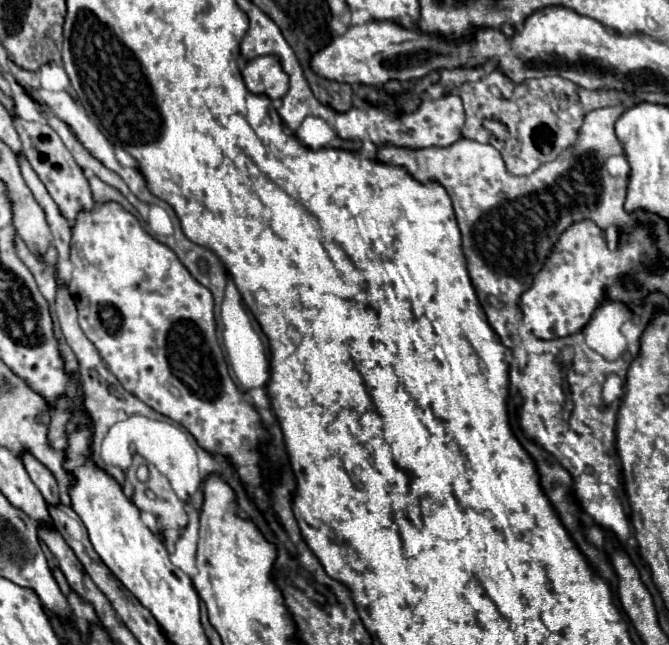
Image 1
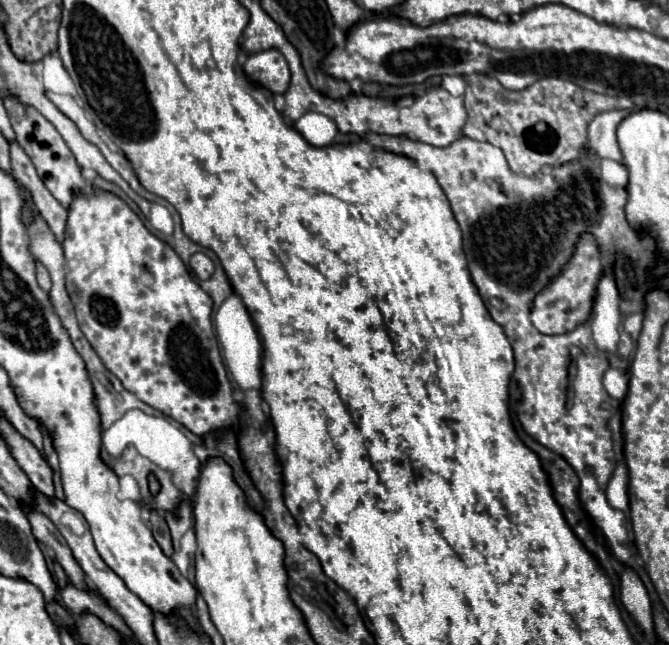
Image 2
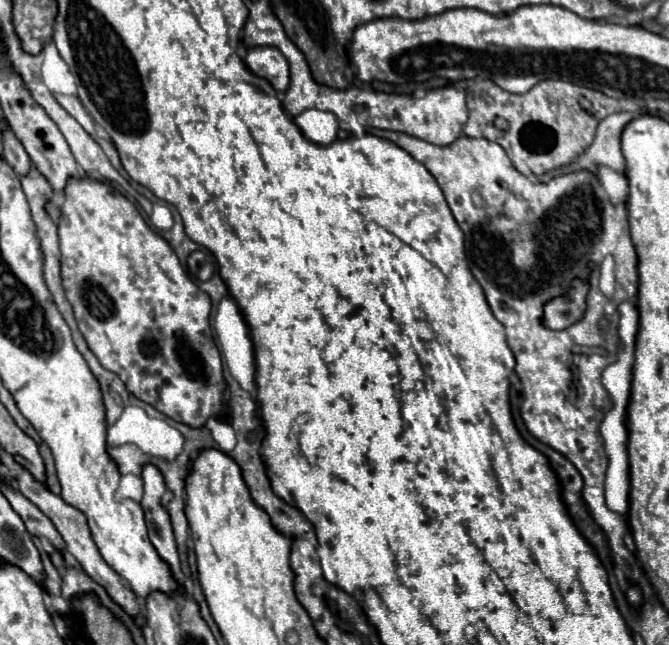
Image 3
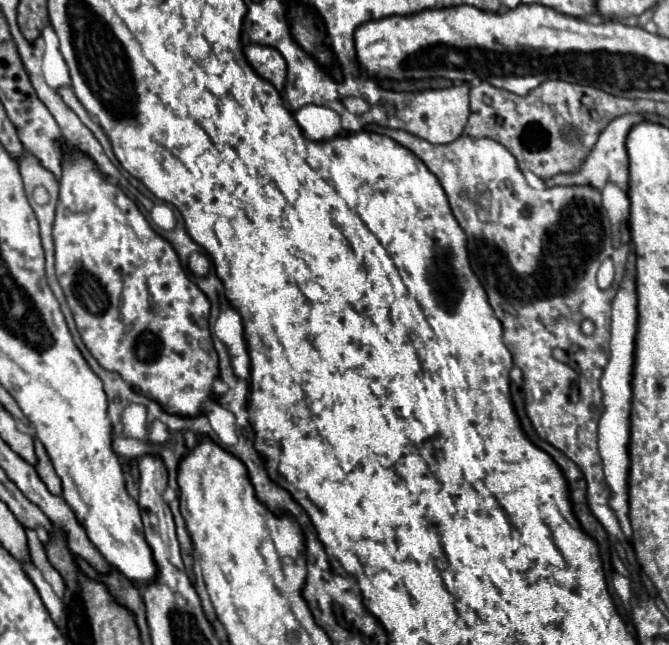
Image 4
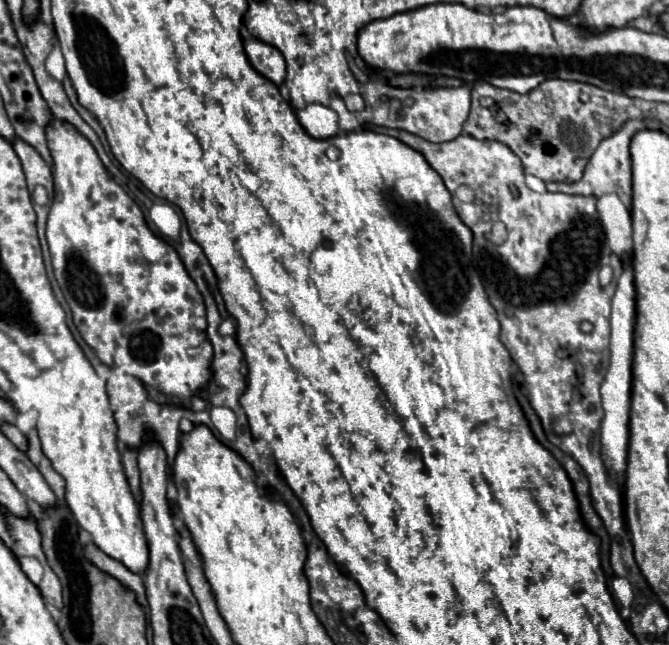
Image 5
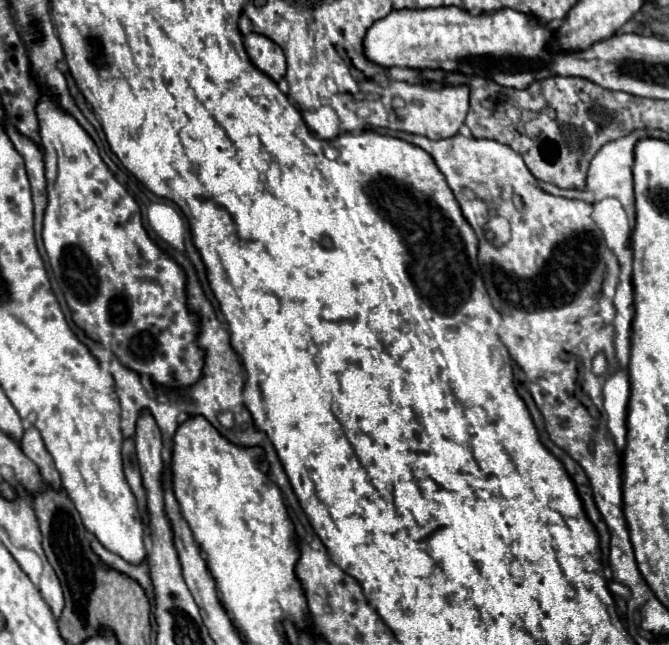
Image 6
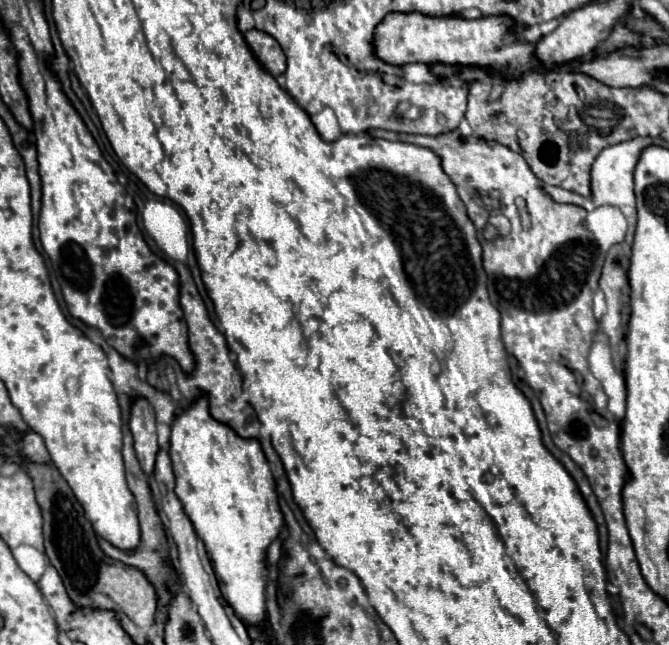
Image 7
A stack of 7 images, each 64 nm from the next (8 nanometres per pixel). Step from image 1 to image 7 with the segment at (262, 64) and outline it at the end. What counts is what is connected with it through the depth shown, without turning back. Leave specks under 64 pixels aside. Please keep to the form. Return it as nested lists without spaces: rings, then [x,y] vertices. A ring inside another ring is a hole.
[[[248,30],[244,34],[252,54],[256,56],[256,60],[272,74],[272,76],[280,76],[286,72],[286,56],[280,48],[280,44],[276,44],[276,40],[272,40],[272,36],[268,36],[266,32],[260,30]]]

